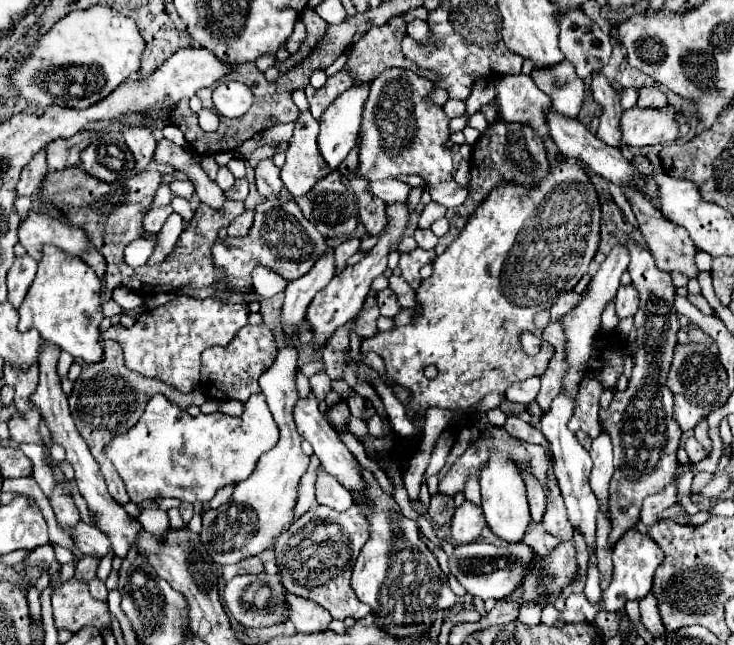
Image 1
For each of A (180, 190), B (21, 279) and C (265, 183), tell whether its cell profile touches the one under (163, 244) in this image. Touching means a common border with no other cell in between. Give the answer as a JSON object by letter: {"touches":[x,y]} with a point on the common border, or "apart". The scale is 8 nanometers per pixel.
{"A":"apart","B":"apart","C":"apart"}

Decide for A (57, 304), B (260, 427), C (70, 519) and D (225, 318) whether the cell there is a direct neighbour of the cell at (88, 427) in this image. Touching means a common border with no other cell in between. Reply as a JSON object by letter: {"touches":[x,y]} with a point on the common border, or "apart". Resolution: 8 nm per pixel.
{"A":{"touches":[93,362]},"B":{"touches":[128,429]},"C":"apart","D":{"touches":[144,375]}}

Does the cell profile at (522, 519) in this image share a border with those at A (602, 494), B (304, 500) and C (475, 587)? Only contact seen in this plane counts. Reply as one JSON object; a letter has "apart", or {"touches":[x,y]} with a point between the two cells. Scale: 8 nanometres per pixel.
{"A":"apart","B":"apart","C":{"touches":[513,543]}}

